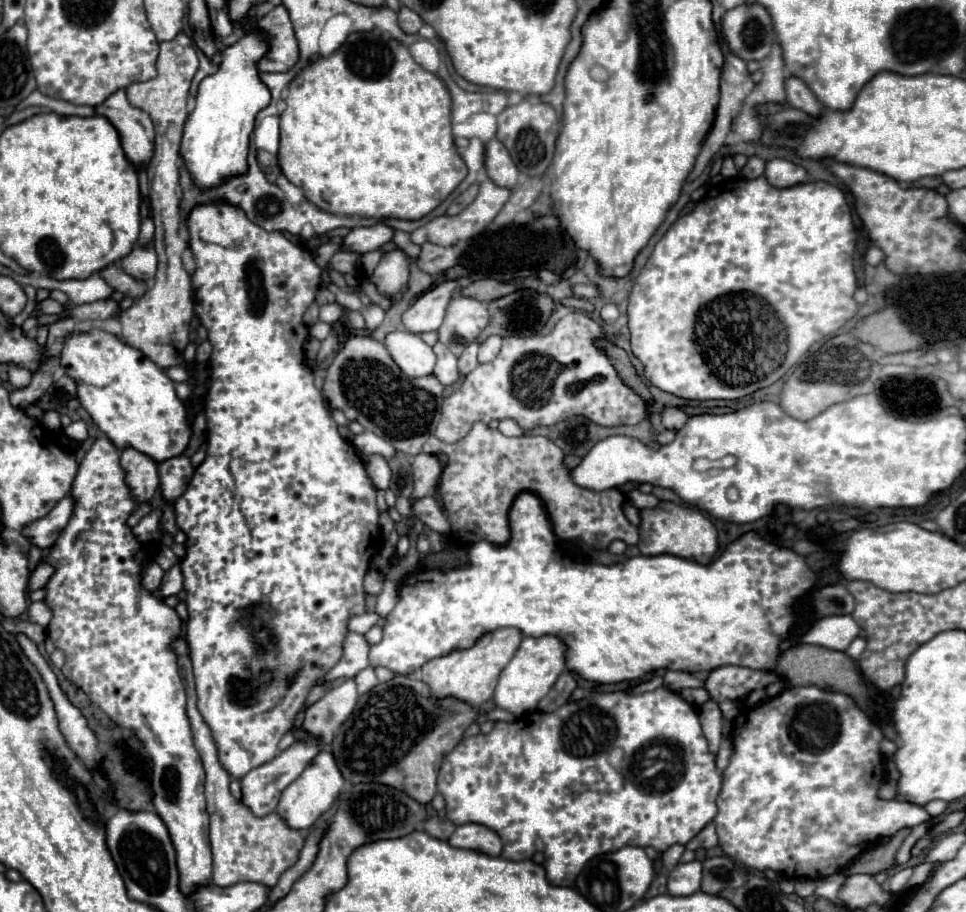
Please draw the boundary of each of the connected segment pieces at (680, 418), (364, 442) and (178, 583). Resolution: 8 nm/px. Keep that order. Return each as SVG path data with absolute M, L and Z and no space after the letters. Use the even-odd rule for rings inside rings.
M666 408L666 410L662 412L662 424L664 424L664 428L668 428L668 430L680 430L680 428L686 424L686 420L688 420L686 412L682 412L682 410L678 410L678 408Z
M362 432L358 436L354 436L352 444L356 446L356 450L360 452L360 456L368 456L368 454L382 454L384 458L392 458L398 452L392 448L392 444L388 444L388 440L372 434L372 432Z
M172 566L166 574L164 574L164 580L162 580L162 586L160 586L160 592L158 596L164 598L164 596L170 596L170 594L180 594L182 592L182 586L184 586L184 576L180 572L180 566Z

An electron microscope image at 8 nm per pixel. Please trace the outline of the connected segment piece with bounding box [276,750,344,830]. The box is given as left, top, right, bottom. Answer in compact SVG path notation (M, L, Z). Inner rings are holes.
M322 750L312 762L310 766L282 792L280 800L278 800L278 816L286 822L288 828L294 830L308 830L326 810L330 810L330 806L336 802L340 790L342 790L344 778L340 776L340 770L334 762L332 752Z

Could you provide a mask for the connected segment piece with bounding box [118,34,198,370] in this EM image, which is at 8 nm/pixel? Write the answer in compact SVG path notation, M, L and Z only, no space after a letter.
M178 34L170 42L160 44L160 56L156 62L158 76L148 82L138 82L126 88L128 102L144 112L148 112L156 140L154 140L154 156L148 164L148 184L150 184L150 214L156 224L154 246L158 254L158 272L150 290L144 292L140 300L136 300L128 310L120 314L122 338L142 350L154 364L160 368L172 368L184 364L184 348L190 342L190 320L194 316L192 306L192 284L190 276L182 268L182 252L188 248L186 226L180 212L180 190L178 190L178 158L180 158L180 136L184 122L188 118L186 100L190 82L198 70L198 56L192 40L186 34Z

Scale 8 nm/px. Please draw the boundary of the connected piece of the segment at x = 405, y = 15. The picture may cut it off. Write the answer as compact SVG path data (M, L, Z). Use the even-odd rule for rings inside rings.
M402 6L400 12L398 12L398 24L400 24L400 28L402 28L406 34L416 34L416 32L422 28L424 22L422 22L422 18L420 18L414 10Z

